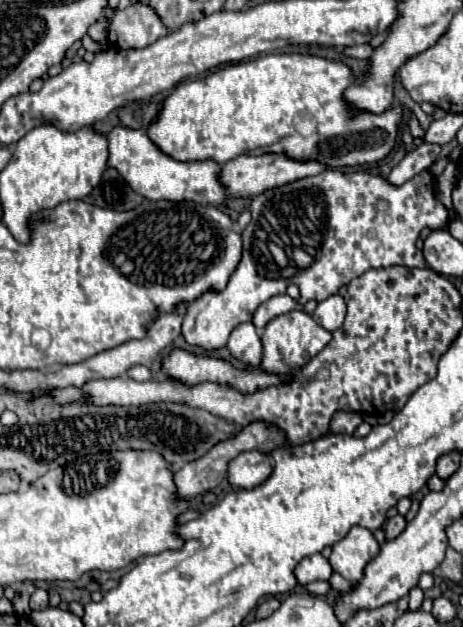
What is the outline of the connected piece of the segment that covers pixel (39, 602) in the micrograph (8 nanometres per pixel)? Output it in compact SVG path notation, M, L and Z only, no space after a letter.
M38 588L30 598L30 608L32 610L44 610L46 606L48 606L48 592L44 588Z

